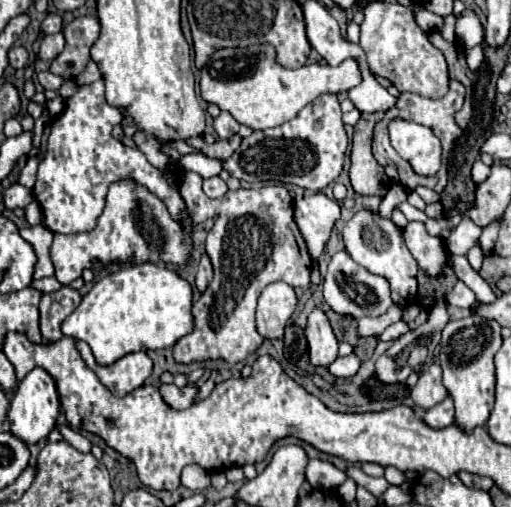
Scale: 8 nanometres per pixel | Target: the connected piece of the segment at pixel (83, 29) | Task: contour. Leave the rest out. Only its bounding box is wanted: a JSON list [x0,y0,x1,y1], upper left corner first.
[51,16,99,80]

